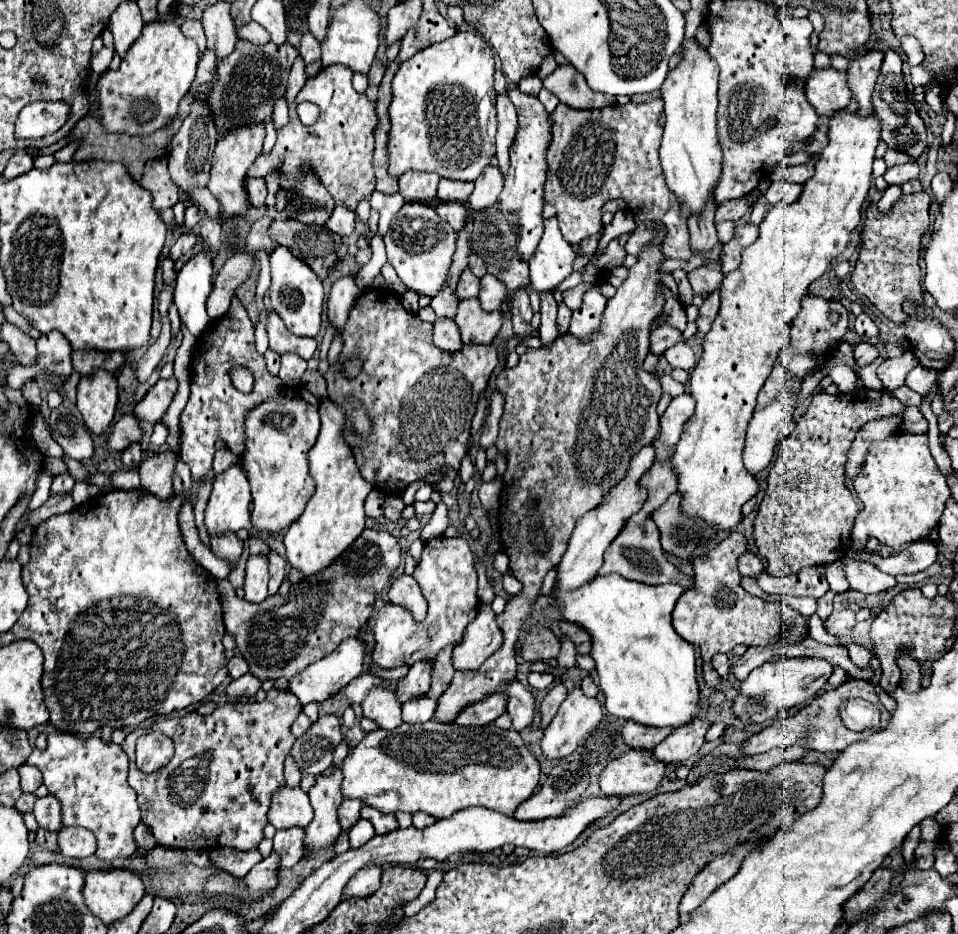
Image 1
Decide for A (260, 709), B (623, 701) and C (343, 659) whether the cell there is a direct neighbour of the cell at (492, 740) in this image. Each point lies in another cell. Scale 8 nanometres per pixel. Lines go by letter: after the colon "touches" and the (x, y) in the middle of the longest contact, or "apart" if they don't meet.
A: apart
B: apart
C: apart

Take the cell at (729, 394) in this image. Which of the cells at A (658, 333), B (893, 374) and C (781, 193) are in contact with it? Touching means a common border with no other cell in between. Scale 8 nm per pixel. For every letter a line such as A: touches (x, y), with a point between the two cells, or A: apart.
A: apart
B: apart
C: touches (792, 201)

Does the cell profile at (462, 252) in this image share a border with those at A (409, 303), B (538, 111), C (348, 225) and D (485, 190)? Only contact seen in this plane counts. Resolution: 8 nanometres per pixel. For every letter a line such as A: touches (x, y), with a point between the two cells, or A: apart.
A: apart
B: touches (468, 241)
C: apart
D: apart

